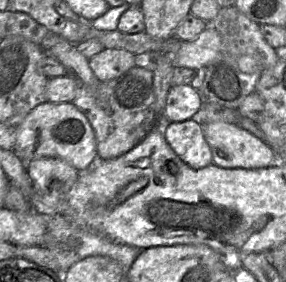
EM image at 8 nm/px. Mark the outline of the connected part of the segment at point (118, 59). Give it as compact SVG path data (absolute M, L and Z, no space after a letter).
M104 48L88 61L91 70L100 82L118 78L136 66L135 55L123 49Z

